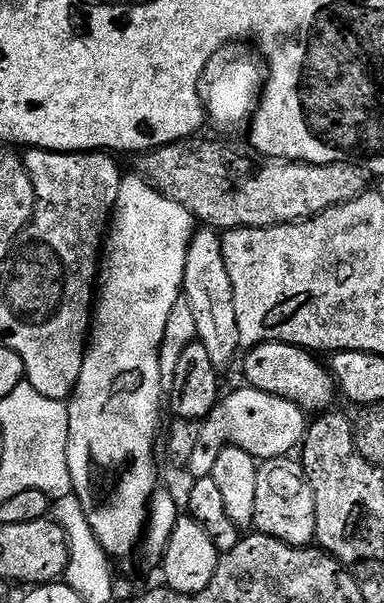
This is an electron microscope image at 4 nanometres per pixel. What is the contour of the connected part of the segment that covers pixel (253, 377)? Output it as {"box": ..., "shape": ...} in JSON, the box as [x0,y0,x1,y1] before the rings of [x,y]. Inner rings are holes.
{"box":[242,341,337,411],"shape":[[[263,341],[260,345],[250,346],[242,357],[243,377],[247,380],[244,382],[250,388],[289,399],[304,411],[327,411],[334,406],[331,404],[337,398],[335,378],[331,376],[330,368],[315,358],[318,356],[312,350],[284,341]]]}

